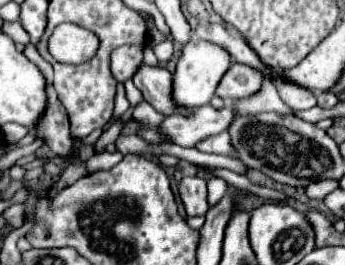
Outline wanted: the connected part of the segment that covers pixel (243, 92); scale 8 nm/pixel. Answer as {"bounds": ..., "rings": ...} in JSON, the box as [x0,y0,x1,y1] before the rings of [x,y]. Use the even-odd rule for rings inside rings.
{"bounds":[216,63,262,99],"rings":[[[232,63],[232,67],[224,73],[222,81],[218,83],[216,95],[222,99],[244,99],[254,95],[260,89],[262,83],[262,73],[248,65]]]}

